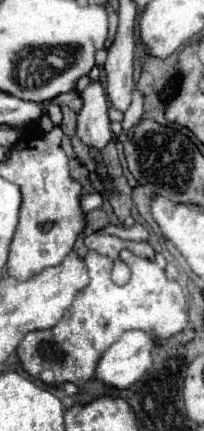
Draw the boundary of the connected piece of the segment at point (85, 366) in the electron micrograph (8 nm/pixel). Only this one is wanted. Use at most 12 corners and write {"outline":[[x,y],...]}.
{"outline":[[90,250],[88,286],[54,328],[26,334],[22,368],[82,386],[128,330],[162,342],[188,326],[186,296],[154,260],[132,272]]}

